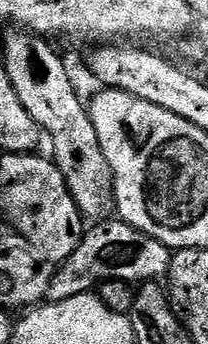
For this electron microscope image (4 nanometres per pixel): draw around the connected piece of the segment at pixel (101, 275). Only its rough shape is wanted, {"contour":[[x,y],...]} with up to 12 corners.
{"contour":[[118,218],[100,219],[53,274],[59,302],[105,280],[155,282],[173,255]]}

